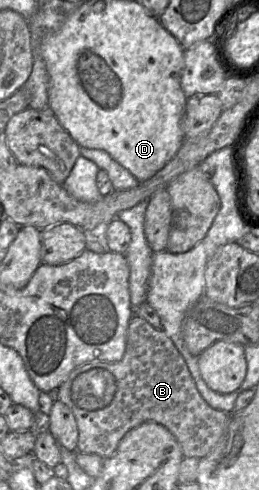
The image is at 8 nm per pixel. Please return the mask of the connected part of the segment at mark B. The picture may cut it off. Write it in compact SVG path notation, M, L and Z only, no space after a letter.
M133 315L129 322L126 348L122 359L116 363L90 362L75 368L69 374L68 378L56 390L56 397L58 400L65 403L71 409L76 419L76 423L78 426L77 452L96 454L104 459L114 454L119 442L129 430L139 426L140 424L146 421L154 421L168 429L179 443L184 458L202 458L206 456L219 442L219 440L225 432L226 426L230 418L230 414L213 409L202 398L184 358L182 357L178 349L175 347L171 339L165 334L165 332L162 329L153 328L146 320L137 315Z

